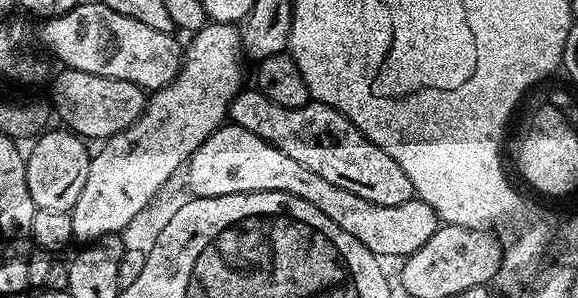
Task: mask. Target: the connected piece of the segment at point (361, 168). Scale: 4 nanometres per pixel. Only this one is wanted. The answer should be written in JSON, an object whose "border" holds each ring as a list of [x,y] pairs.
{"border":[[[244,88],[231,103],[229,118],[234,125],[261,136],[261,140],[285,152],[285,156],[297,160],[297,164],[305,164],[309,172],[317,172],[329,184],[337,184],[337,188],[346,188],[364,200],[373,200],[373,204],[412,201],[415,189],[409,176],[401,172],[401,164],[370,142],[344,114],[324,102],[312,100],[301,108],[281,108],[258,88]]]}

